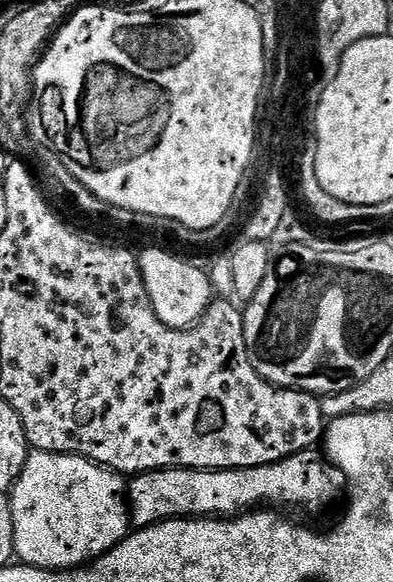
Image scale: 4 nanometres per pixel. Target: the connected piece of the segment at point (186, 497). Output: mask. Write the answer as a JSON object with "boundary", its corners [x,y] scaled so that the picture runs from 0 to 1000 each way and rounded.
{"boundary":[[[804,771],[774,773],[723,787],[715,794],[679,797],[626,808],[489,808],[448,801],[422,808],[387,808],[341,814],[323,828],[328,887],[341,905],[389,904],[399,897],[427,897],[435,890],[517,890],[524,887],[601,887],[646,873],[725,873],[758,869],[786,883],[807,883],[858,863],[880,847],[878,813],[860,801],[840,797]]]}

